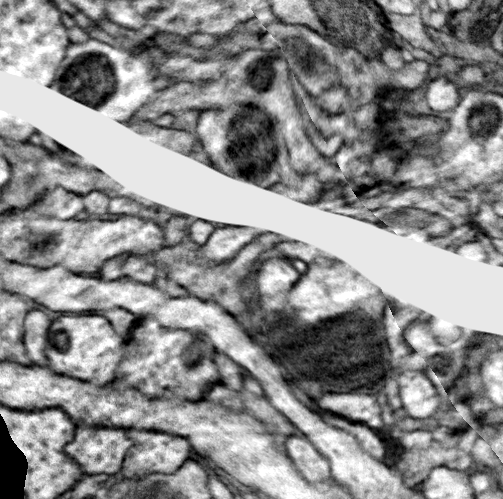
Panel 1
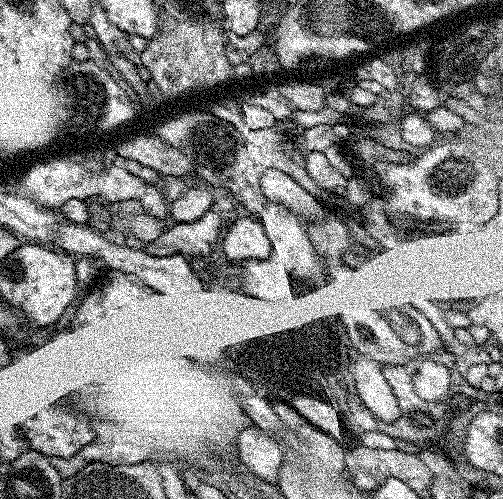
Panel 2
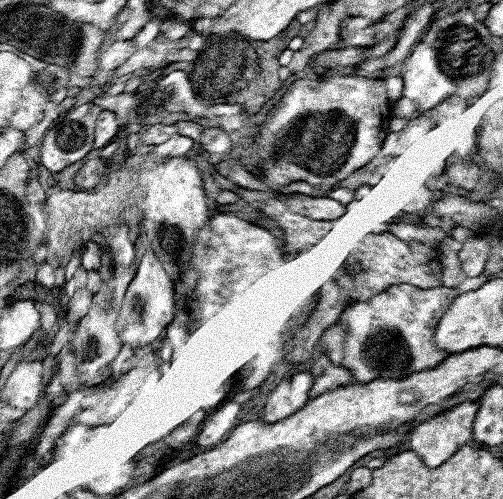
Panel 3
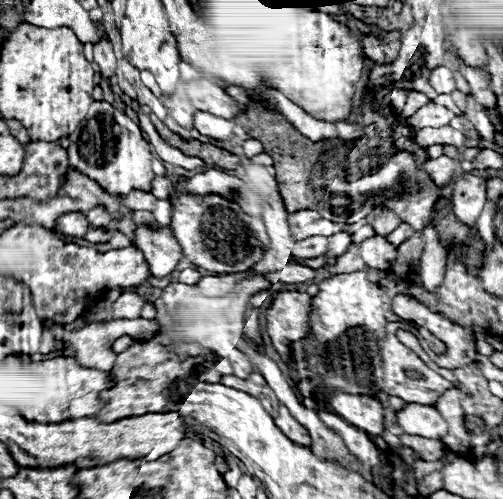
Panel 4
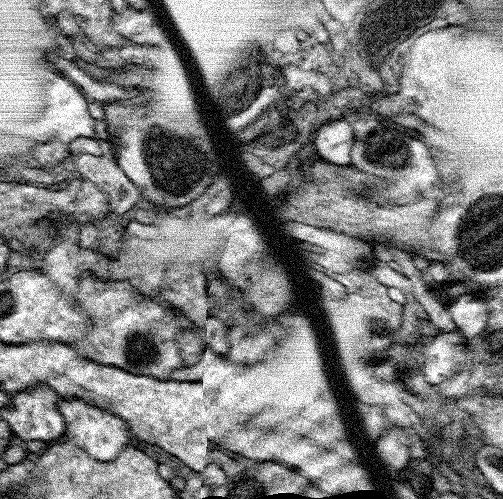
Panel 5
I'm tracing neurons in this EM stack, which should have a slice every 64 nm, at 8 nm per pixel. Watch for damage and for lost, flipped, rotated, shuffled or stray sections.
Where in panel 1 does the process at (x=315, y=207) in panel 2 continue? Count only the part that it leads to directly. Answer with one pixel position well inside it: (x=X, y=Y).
(x=307, y=252)

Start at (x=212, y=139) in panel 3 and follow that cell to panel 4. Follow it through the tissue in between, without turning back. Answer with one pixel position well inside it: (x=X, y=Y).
(x=313, y=247)

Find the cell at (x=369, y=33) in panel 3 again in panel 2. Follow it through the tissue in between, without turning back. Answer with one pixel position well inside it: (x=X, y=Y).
(x=342, y=12)

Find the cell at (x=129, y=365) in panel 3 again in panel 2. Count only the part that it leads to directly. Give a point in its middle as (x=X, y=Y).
(x=375, y=391)

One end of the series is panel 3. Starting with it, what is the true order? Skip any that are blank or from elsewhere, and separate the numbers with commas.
3, 5, 4, 1, 2

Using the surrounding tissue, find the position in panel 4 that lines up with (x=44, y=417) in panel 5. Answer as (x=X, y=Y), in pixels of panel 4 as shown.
(x=50, y=490)

